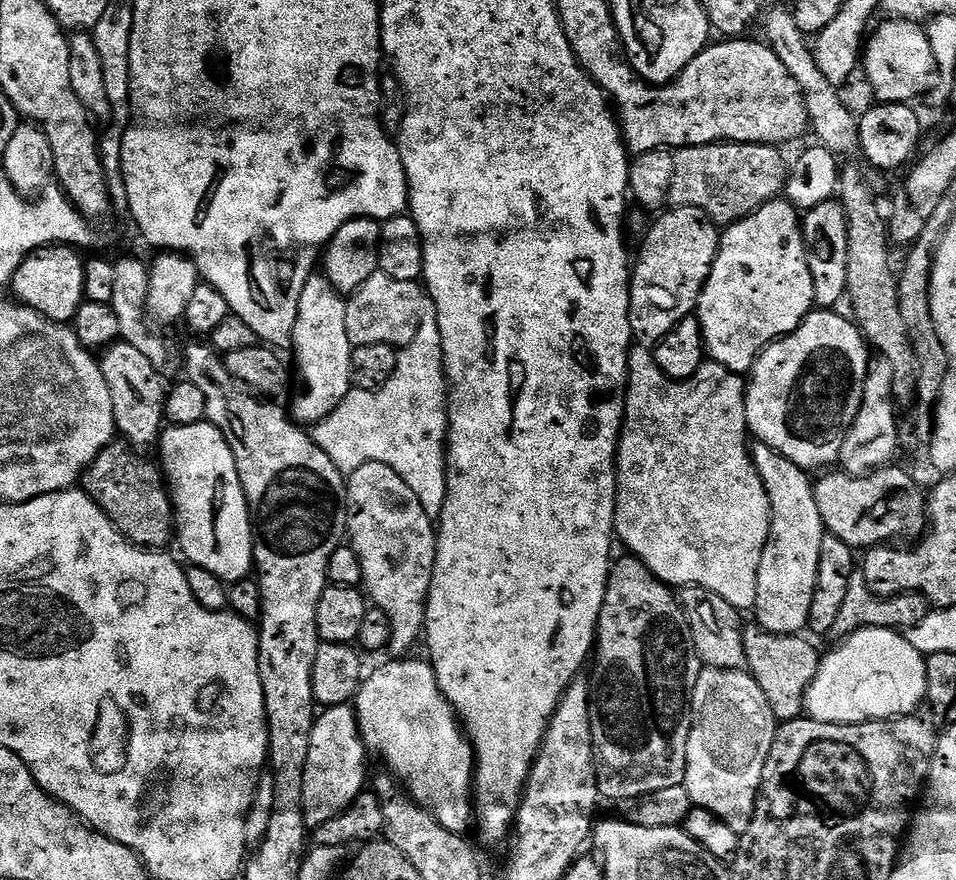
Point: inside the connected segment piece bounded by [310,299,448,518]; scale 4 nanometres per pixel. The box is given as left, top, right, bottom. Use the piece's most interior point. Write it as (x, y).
(404, 424)

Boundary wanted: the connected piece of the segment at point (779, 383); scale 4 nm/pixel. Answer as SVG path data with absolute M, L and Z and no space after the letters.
M813 310L789 336L764 349L744 393L749 433L805 470L828 470L839 461L842 442L862 406L870 348L856 324L838 313Z

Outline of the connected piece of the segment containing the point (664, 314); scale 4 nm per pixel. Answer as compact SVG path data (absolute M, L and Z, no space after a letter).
M669 207L655 217L652 229L644 236L644 245L640 248L640 257L635 257L630 272L630 330L632 339L639 347L655 349L657 344L678 326L687 316L696 311L702 290L710 278L714 258L720 249L721 229L702 210L697 208Z

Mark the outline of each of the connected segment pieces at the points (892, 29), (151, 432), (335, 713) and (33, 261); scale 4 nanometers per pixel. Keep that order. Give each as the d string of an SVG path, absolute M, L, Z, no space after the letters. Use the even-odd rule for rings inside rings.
M888 18L885 24L867 37L862 52L862 72L868 75L875 99L881 104L906 104L916 102L932 89L938 77L934 50L930 50L928 33L919 23Z
M117 342L103 349L99 357L102 378L106 378L106 386L110 386L110 402L114 406L114 422L117 433L131 447L137 450L148 450L160 439L166 424L164 403L169 389L164 388L165 373L142 354L142 350L134 350L134 346ZM125 436L125 437L124 437Z
M343 704L333 708L325 708L314 722L314 734L310 734L310 755L306 757L306 778L302 786L304 795L304 822L315 826L322 822L330 822L330 818L338 818L342 810L346 810L365 791L364 775L368 772L369 753L360 736L360 723L356 720L355 707Z
M49 246L26 256L10 281L11 295L28 308L38 310L38 314L47 320L68 324L78 314L81 304L85 303L85 257L76 252L79 251L72 246Z

